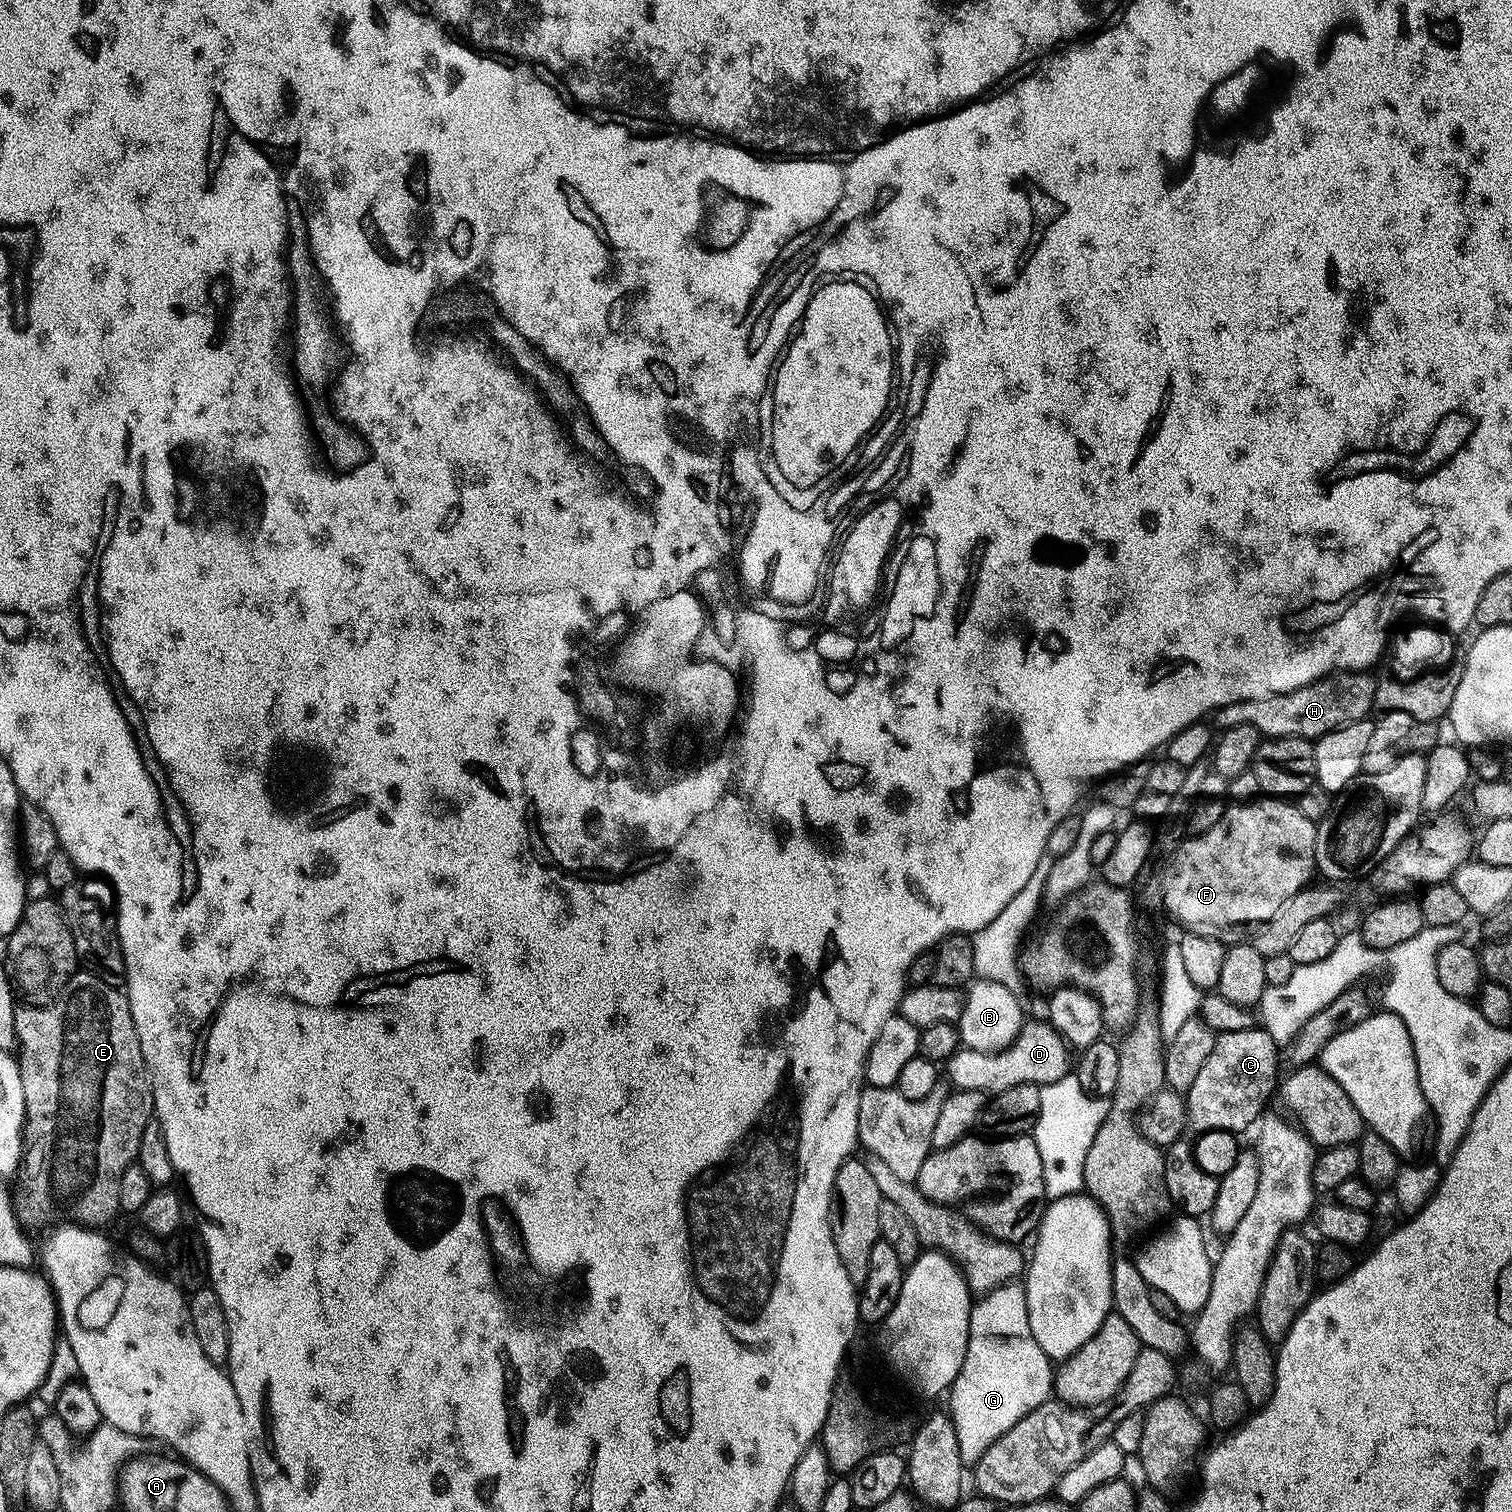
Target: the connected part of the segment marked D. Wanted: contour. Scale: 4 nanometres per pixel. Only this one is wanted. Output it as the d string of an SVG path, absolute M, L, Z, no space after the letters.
M1029 1019L1016 1039L1001 1052L979 1052L973 1048L961 1047L959 1052L946 1061L946 1080L956 1090L978 1090L985 1094L995 1094L1019 1084L1053 1084L1058 1082L1058 1078L1069 1075L1069 1045L1064 1043L1063 1036L1051 1024L1040 1020Z

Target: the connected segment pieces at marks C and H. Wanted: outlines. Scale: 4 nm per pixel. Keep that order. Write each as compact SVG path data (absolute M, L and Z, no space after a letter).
M1263 1026L1250 1030L1219 1033L1214 1042L1214 1050L1210 1050L1206 1063L1202 1065L1202 1070L1198 1070L1198 1074L1194 1078L1194 1086L1190 1086L1190 1090L1186 1094L1187 1127L1191 1131L1193 1128L1193 1133L1196 1134L1208 1132L1211 1128L1241 1130L1240 1128L1250 1127L1252 1123L1253 1127L1261 1119L1268 1099L1271 1096L1273 1099L1274 1093L1277 1091L1276 1060L1278 1064L1278 1046Z
M1368 670L1333 672L1322 680L1302 686L1293 692L1283 692L1266 698L1250 698L1227 704L1214 713L1215 727L1223 730L1230 726L1254 726L1261 737L1301 736L1313 742L1347 724L1369 719L1374 708L1375 675Z

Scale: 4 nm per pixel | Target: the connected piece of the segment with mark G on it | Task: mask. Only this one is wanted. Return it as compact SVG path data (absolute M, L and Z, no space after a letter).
M1013 1282L998 1286L992 1292L983 1293L973 1303L970 1314L970 1338L966 1358L962 1362L962 1370L958 1378L952 1383L950 1397L952 1396L952 1408L950 1415L954 1422L954 1430L958 1434L958 1450L965 1465L975 1465L976 1459L982 1455L989 1446L1014 1422L1018 1422L1030 1410L1037 1408L1039 1404L1049 1399L1054 1392L1054 1364L1048 1359L1047 1354L1034 1342L1030 1334L1030 1322L1028 1321L1028 1307L1026 1306L1026 1294L1024 1284Z

